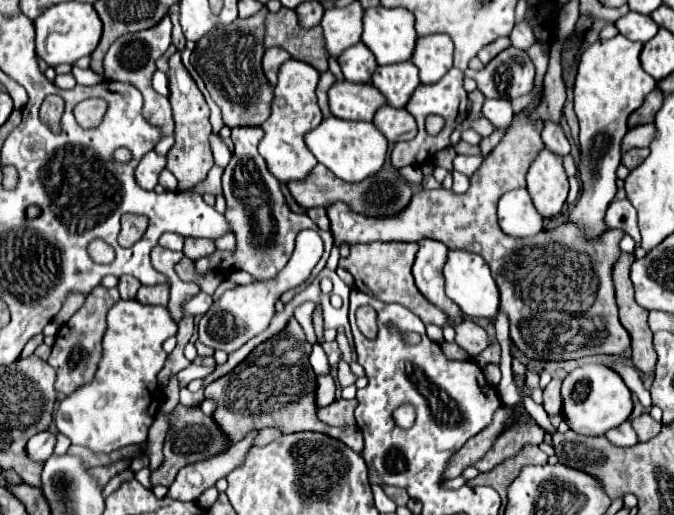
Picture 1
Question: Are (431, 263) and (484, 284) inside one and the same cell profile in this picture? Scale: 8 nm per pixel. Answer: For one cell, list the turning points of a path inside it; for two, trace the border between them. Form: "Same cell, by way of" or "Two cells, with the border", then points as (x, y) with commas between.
Two cells, with the border (449, 250), (442, 272), (444, 274), (444, 291), (445, 294), (458, 307), (460, 307), (461, 314), (464, 314), (466, 317)

